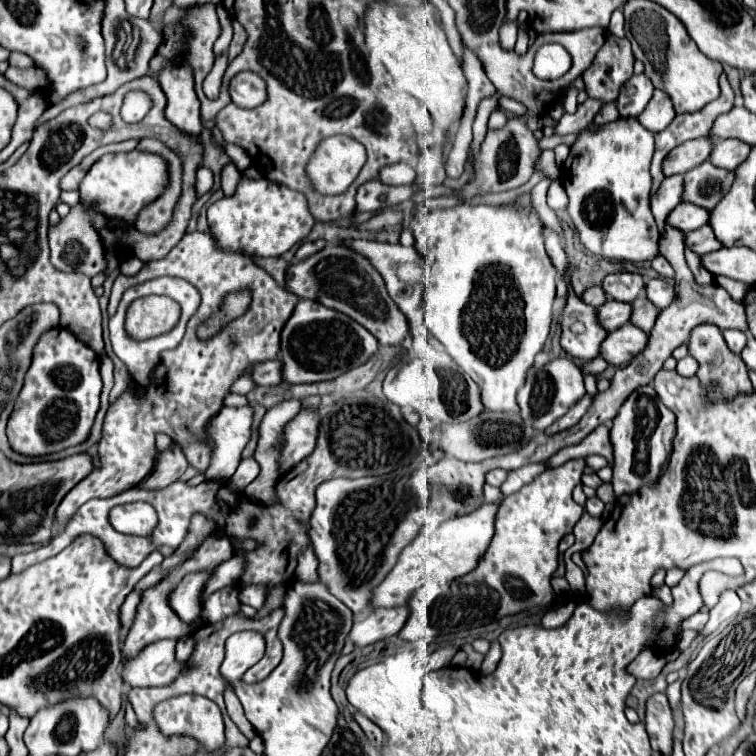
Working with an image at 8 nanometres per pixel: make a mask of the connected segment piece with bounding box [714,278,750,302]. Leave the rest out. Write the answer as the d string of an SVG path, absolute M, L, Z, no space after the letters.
M714 278L716 280L716 284L718 286L722 286L728 294L730 294L730 298L734 298L736 302L742 302L744 298L742 296L746 296L746 292L748 292L748 284L742 284L742 282L736 282L736 280L730 280L730 278Z

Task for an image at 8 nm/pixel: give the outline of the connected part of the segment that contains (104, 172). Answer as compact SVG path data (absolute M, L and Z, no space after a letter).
M132 150L126 154L102 156L84 176L80 184L80 196L82 200L96 204L104 216L116 218L126 226L134 226L138 212L150 202L154 202L158 196L162 196L166 188L168 188L166 162L162 162L162 158L158 158L156 154L138 154Z

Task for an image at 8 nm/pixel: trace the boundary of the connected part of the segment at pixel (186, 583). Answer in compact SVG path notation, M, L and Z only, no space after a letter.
M200 570L186 574L178 588L170 594L170 606L188 624L202 616L202 590L206 582L214 576L214 570Z

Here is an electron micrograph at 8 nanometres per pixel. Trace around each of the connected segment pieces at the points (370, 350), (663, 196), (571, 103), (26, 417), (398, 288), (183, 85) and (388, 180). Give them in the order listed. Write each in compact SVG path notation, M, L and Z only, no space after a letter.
M300 300L294 314L280 332L282 382L322 382L336 378L356 366L362 366L378 350L378 340L352 318L326 310L326 306L310 300Z
M682 176L664 178L664 182L656 190L656 194L650 196L650 210L658 222L658 230L661 235L664 232L662 226L664 226L666 214L670 214L670 210L676 204L680 204L680 200L682 200Z
M570 84L568 89L570 90L565 92L565 95L563 96L563 106L567 113L574 114L574 112L576 112L576 108L578 108L578 90L573 84Z
M62 326L46 330L34 346L32 364L6 426L10 448L24 456L44 456L82 444L98 412L100 390L96 352L78 340L72 330Z
M409 229L402 231L399 244L382 244L382 242L372 242L372 240L346 240L344 246L352 248L354 252L358 252L370 260L370 264L384 278L390 298L396 302L396 306L406 316L406 320L408 320L408 314L416 314L416 316L420 316L420 320L424 318L422 274L426 274L426 270L422 270L422 258L418 258L418 252L414 250L414 237Z
M170 64L158 74L162 92L166 94L166 118L178 126L180 132L200 138L204 126L200 120L200 100L194 92L192 70L186 64Z
M404 162L392 164L392 166L384 166L380 170L378 180L384 184L392 184L392 186L400 186L400 184L412 184L414 182L414 168L410 168Z

